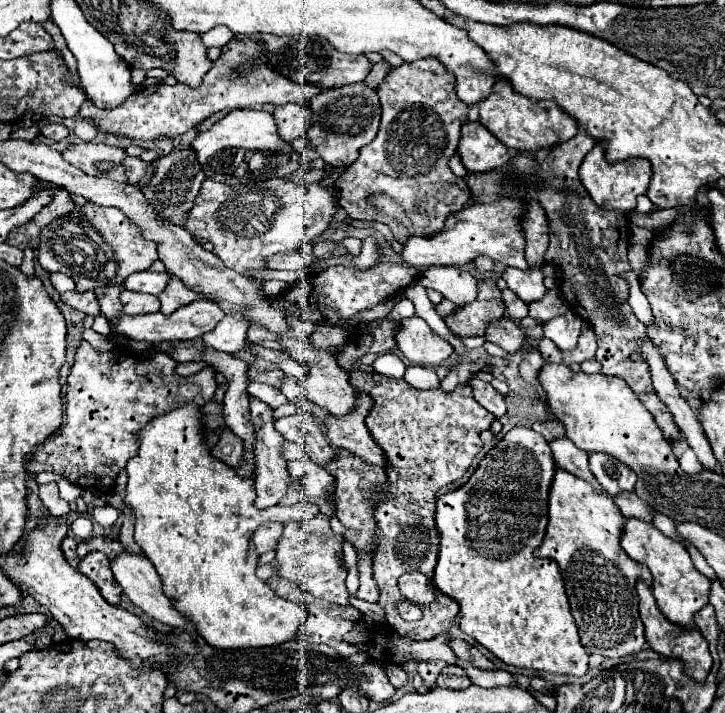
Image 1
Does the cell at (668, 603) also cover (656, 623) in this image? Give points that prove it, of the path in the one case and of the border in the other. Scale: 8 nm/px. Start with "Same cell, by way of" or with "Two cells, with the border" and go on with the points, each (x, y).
Two cells, with the border (651, 587), (660, 612), (672, 624), (677, 624), (680, 628), (684, 627), (684, 630), (691, 630), (695, 627)

